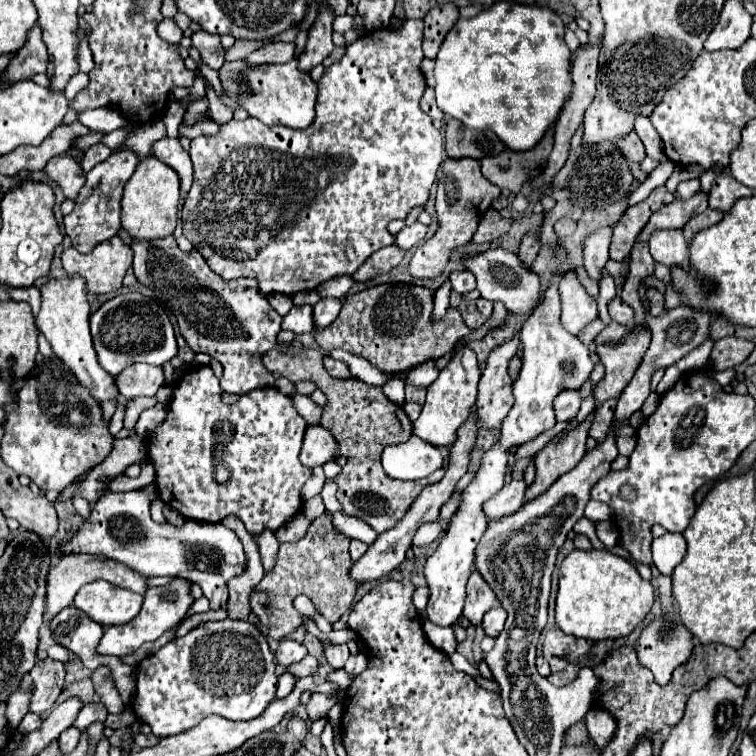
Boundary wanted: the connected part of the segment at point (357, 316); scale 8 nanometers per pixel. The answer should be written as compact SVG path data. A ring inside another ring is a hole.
M392 283L370 287L344 299L342 311L336 321L316 333L316 343L326 353L330 353L332 349L344 349L352 355L368 359L384 373L396 375L424 363L428 357L442 357L444 353L454 349L460 337L470 333L470 329L462 323L460 313L452 307L442 321L432 323L432 307L434 297L424 287Z

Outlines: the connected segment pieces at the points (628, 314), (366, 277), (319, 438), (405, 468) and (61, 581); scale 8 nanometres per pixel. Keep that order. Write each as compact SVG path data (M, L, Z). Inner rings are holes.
M614 297L614 299L608 303L608 311L610 311L612 321L616 321L616 323L620 323L620 325L628 325L628 323L632 323L632 319L634 319L634 309L632 309L630 305L622 303L620 297Z
M390 245L390 247L384 247L376 253L372 253L364 265L352 275L352 279L356 283L364 283L364 281L370 281L378 275L384 275L388 271L392 271L400 261L402 261L404 253L400 253L400 249L396 249L396 245Z
M308 427L300 451L300 461L312 469L322 467L328 461L338 459L336 451L338 451L338 443L330 431L326 431L324 427Z
M412 435L406 443L388 445L382 453L384 471L402 481L426 479L444 465L444 457L438 447Z
M64 555L60 557L60 561L50 567L48 575L46 575L46 611L44 617L50 621L54 619L64 607L68 607L72 603L72 597L76 595L76 591L96 579L106 579L116 587L124 587L136 593L146 593L146 579L140 577L138 573L132 573L132 569L124 569L124 565L118 565L116 561L108 561L104 557L84 557L84 555Z

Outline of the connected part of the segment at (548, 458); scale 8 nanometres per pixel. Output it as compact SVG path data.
M594 413L588 417L588 421L580 423L574 431L570 431L564 441L560 443L548 443L534 459L536 463L536 479L534 483L526 489L524 503L536 499L544 491L548 491L550 485L554 485L560 475L572 471L580 459L586 453L586 439L588 439L588 429L590 429L590 419Z

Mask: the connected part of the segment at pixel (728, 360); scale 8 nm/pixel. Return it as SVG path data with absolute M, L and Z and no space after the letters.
M724 337L718 339L712 347L710 367L714 371L724 371L730 367L738 367L744 363L754 351L754 341L740 339L740 337Z

